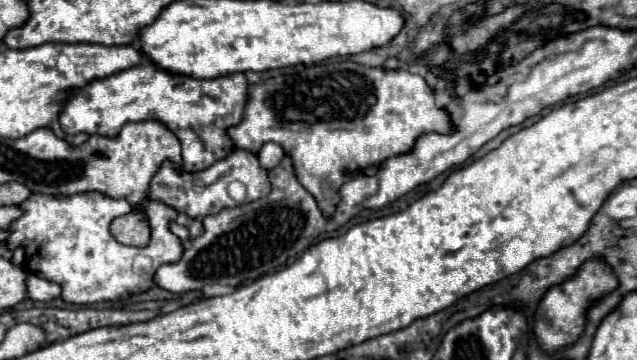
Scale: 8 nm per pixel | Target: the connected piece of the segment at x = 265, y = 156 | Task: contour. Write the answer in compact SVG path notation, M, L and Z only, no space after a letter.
M268 142L268 144L264 144L262 150L258 152L258 158L260 158L260 166L266 168L266 170L270 170L270 168L274 168L276 164L280 164L280 160L284 158L284 150L282 150L278 144Z

